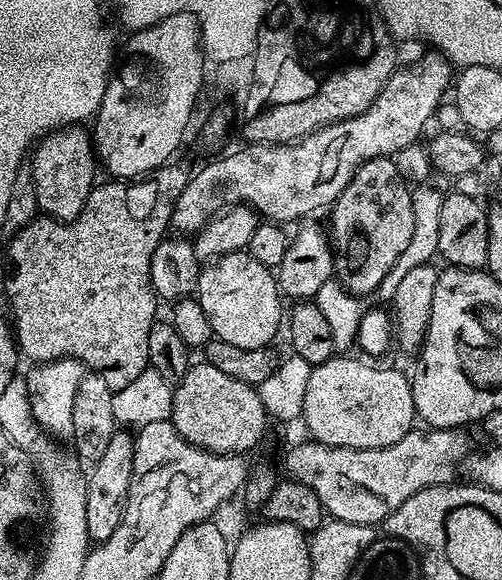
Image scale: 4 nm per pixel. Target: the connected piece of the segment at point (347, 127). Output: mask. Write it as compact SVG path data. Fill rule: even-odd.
M426 51L419 61L414 61L410 66L405 69L405 67L399 67L395 69L394 74L388 79L388 83L380 91L380 95L376 95L375 101L367 107L358 117L348 118L345 121L338 121L334 124L329 124L321 129L315 130L313 133L307 134L302 140L297 140L289 144L265 144L265 143L250 143L247 144L247 149L238 149L235 153L230 153L227 157L222 157L219 161L210 161L198 174L191 176L186 182L184 191L180 191L178 196L174 199L174 210L170 216L170 229L173 230L175 234L178 235L193 235L198 233L205 227L206 224L213 218L218 216L219 213L224 209L229 209L232 205L248 205L255 213L261 215L265 220L272 221L275 223L287 223L286 221L298 221L301 222L303 219L301 217L306 217L309 213L314 213L317 209L325 210L327 207L333 206L334 201L337 197L342 194L344 187L348 187L348 183L352 179L352 175L356 175L356 171L364 163L368 163L373 157L389 157L391 155L397 155L403 151L409 150L410 145L418 136L422 133L422 128L426 124L432 121L435 113L438 110L440 104L443 103L444 98L447 96L448 90L452 85L452 73L450 77L450 72L452 72L452 66L441 53L437 51Z

